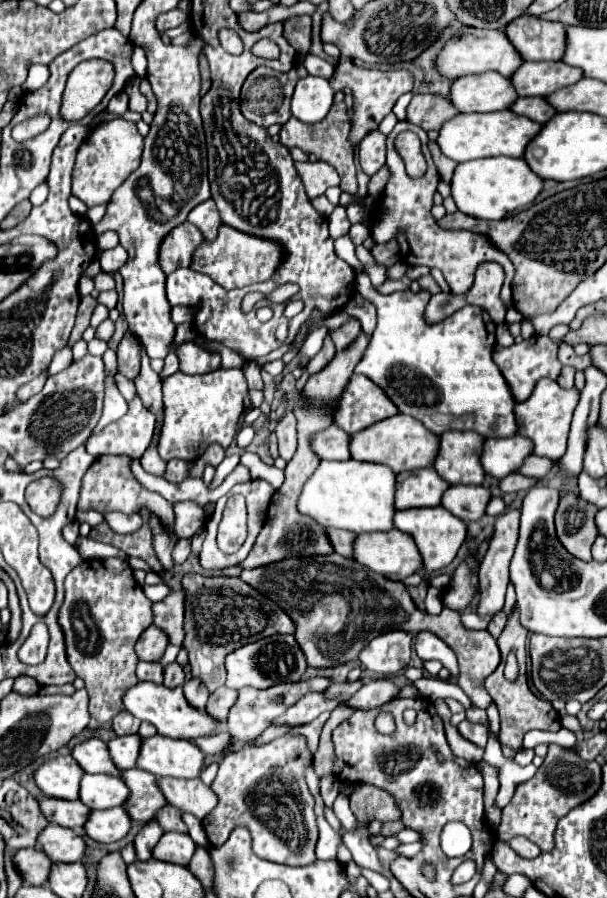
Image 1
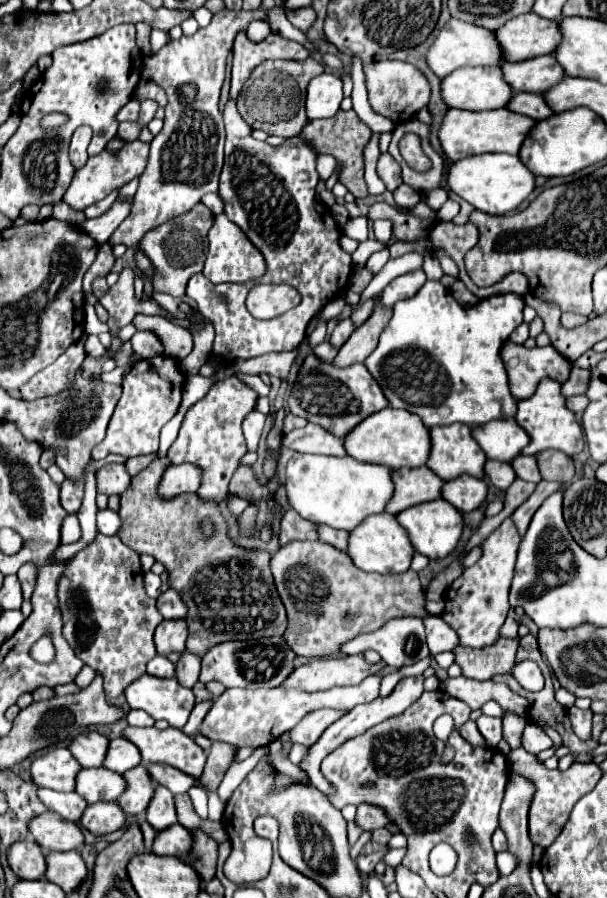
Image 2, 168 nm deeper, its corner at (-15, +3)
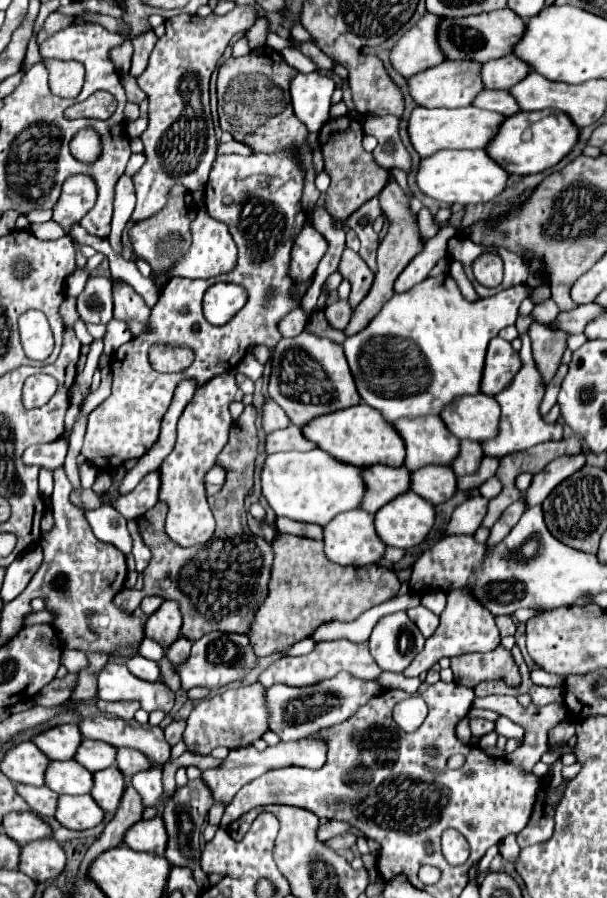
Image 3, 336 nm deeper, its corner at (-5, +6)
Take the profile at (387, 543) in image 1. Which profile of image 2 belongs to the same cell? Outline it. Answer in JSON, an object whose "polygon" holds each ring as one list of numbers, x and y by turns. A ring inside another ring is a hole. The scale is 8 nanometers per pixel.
{"polygon":[[386,511,382,515,370,515,360,523,360,527,354,527,348,535,348,555,356,567,360,567,366,573,402,573,408,571,414,547,408,541,406,531,398,525,394,515,388,515]]}

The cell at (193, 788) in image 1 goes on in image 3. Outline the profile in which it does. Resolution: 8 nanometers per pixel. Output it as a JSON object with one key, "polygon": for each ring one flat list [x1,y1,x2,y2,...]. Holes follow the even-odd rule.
{"polygon":[[120,748,118,750,118,758,116,758,116,766,120,768,120,772,126,778,132,778,136,772,150,770,152,768,152,760,146,758,142,752,134,752,132,748]]}

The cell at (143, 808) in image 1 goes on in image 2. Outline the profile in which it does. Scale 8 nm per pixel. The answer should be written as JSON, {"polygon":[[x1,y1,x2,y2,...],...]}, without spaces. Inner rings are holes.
{"polygon":[[138,765,130,771,126,771,122,777,126,781,126,791,118,799,118,805,126,815,136,815,138,817,146,811,156,783,150,779,144,765]]}

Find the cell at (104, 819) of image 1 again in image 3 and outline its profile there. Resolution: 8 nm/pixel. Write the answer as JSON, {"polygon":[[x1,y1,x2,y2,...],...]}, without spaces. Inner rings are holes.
{"polygon":[[86,794,86,796,60,796,56,820,70,830,90,830,104,820,104,810,94,802,94,798,90,794]]}

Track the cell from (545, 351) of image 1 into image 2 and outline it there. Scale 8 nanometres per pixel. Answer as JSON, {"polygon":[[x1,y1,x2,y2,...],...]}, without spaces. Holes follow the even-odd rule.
{"polygon":[[506,341,500,349,500,355,508,373,510,393,516,399,532,397,536,385,544,377,564,383,572,369,572,365,552,345,526,349,524,345]]}

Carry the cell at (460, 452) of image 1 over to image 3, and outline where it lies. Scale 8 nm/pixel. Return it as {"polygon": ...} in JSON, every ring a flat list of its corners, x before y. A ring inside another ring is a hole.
{"polygon":[[438,416,398,420,396,430,406,442,404,466,410,472,428,464,450,466,460,452,460,438,456,438]]}

